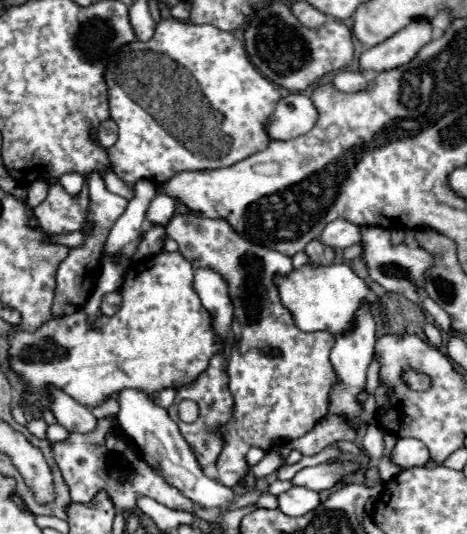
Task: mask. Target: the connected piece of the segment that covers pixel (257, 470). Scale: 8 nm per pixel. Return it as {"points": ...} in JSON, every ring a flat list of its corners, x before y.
{"points":[[268,451,268,453,264,455,264,459,252,467,252,473,254,473,256,477,266,477,266,475,274,473,280,465,282,465,282,457,280,457,276,451]]}

